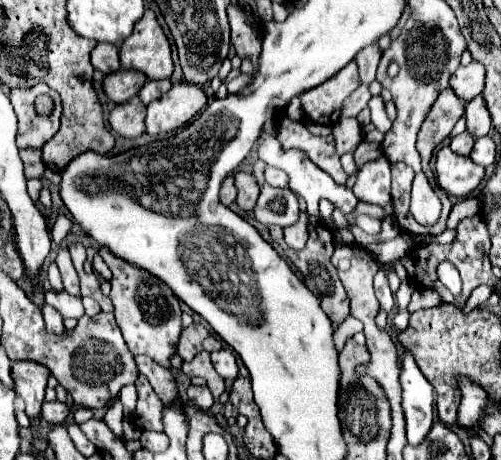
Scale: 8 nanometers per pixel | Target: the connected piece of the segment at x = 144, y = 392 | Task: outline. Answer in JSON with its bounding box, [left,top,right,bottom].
[133,375,163,431]

